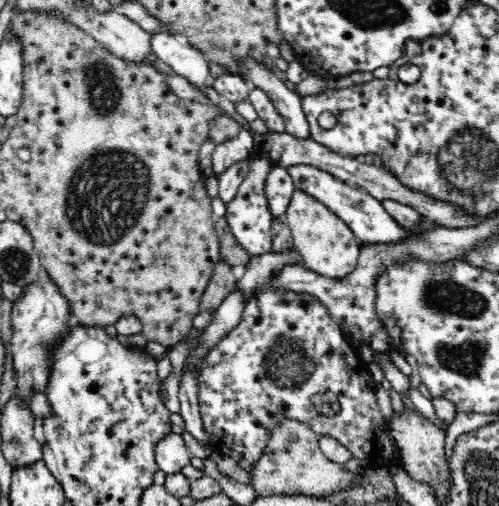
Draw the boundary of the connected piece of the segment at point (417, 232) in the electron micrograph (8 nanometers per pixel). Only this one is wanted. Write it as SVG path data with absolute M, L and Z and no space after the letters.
M294 164L285 169L292 177L296 189L303 190L306 194L313 196L316 200L322 201L331 211L334 211L351 229L360 243L381 243L396 244L408 238L418 238L422 234L437 228L434 221L430 221L424 216L419 218L419 223L415 229L408 231L404 229L388 212L386 212L381 201L374 198L364 188L358 188L346 184L346 182L336 179L332 174L310 166L310 164Z

